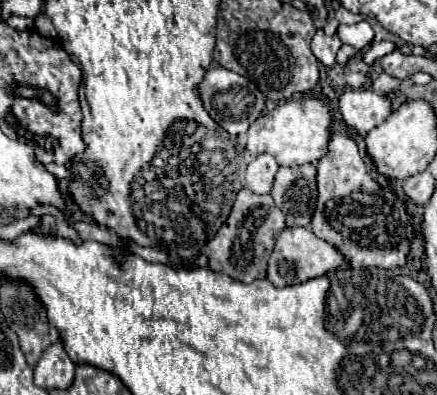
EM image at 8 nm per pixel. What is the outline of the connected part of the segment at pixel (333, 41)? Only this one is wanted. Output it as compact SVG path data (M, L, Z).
M317 30L317 34L313 36L311 42L311 50L315 54L315 58L319 62L323 62L327 68L335 66L335 54L341 48L341 40L339 38L329 38L323 34L323 30Z

